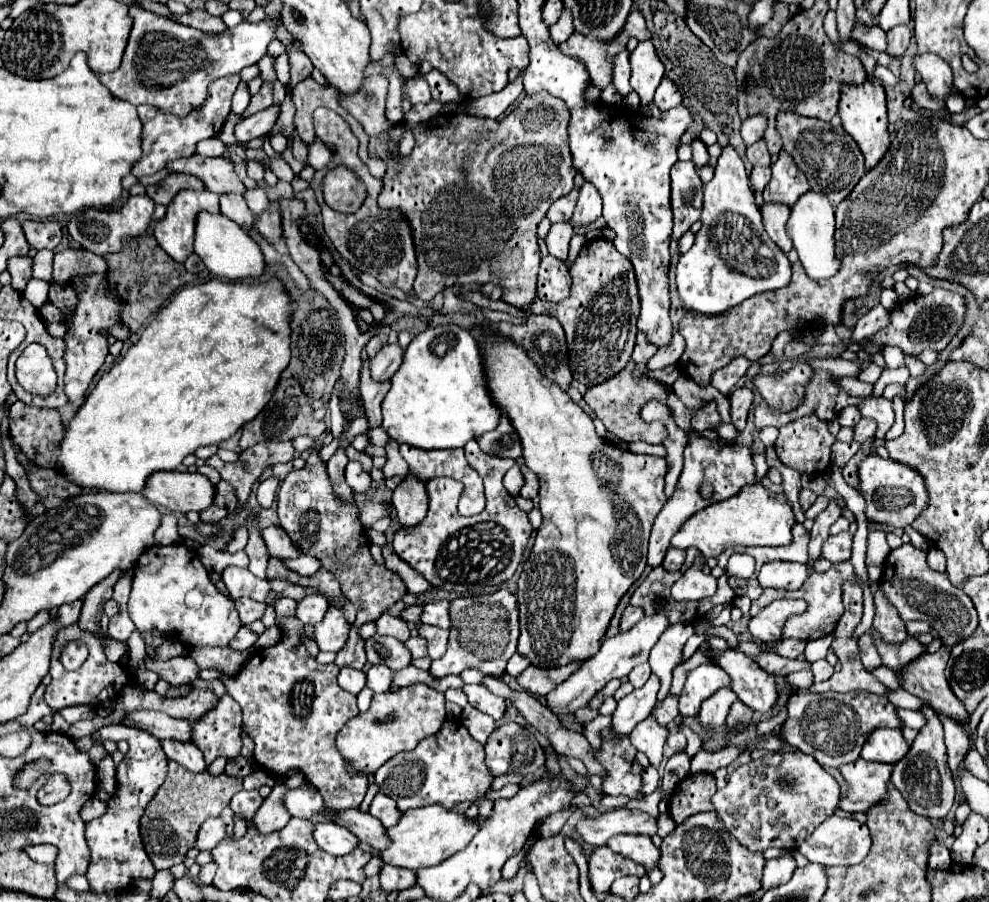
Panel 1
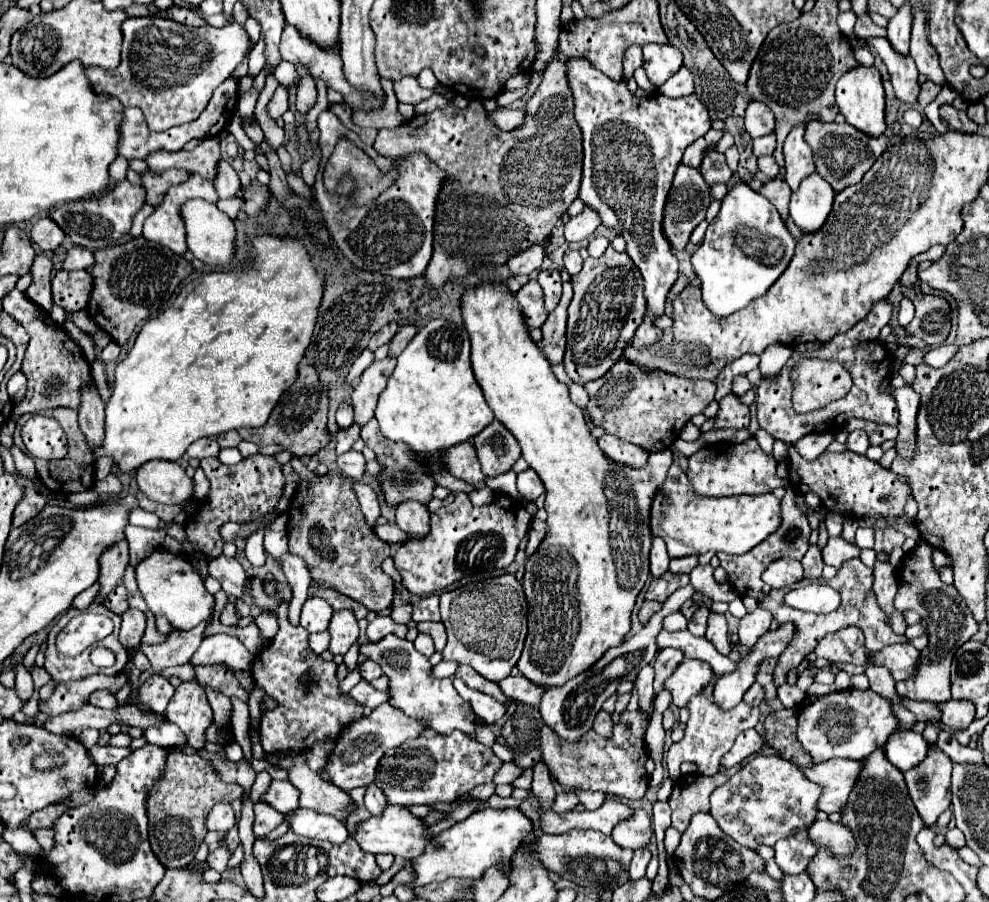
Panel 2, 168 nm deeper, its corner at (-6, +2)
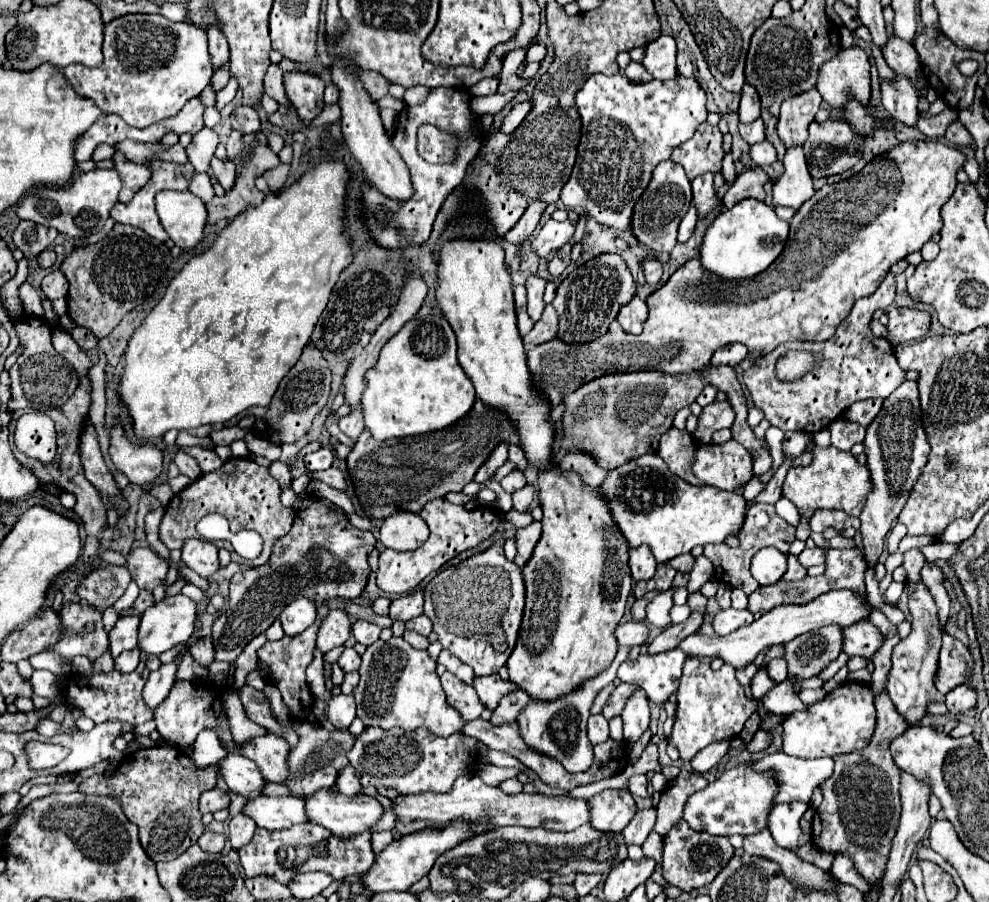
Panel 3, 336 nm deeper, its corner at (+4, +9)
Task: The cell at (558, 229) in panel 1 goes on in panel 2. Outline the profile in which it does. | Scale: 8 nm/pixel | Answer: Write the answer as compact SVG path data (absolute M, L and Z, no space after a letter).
M573 249L565 251L563 265L565 265L565 269L567 269L567 273L569 273L571 277L573 277L573 275L577 275L577 273L581 271L581 267L583 267L583 259L581 259L579 251L573 251Z

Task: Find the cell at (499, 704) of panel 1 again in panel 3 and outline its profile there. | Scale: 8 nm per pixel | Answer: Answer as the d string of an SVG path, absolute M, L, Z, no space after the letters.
M445 672L441 676L441 686L447 694L449 704L453 704L453 708L457 708L461 712L461 716L465 716L465 720L477 720L481 716L481 712L487 708L477 698L477 692L473 690L473 686L463 684L451 672Z

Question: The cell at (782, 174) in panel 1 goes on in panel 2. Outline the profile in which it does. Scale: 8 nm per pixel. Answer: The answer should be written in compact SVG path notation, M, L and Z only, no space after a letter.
M807 115L805 123L799 123L785 139L783 145L783 155L785 155L785 181L791 187L791 191L797 191L801 179L805 179L807 175L811 175L815 171L813 165L813 155L811 155L811 147L807 145L807 141L803 139L805 127L809 121L817 121L817 115Z

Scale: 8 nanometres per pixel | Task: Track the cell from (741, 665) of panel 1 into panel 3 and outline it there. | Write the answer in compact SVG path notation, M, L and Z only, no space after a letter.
M627 622L627 624L619 624L615 638L621 646L641 646L647 642L649 636L649 628L643 622Z

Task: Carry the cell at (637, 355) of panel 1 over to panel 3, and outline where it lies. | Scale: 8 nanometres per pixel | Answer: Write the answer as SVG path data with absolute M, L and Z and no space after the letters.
M635 296L629 304L625 304L617 316L617 322L629 334L639 334L643 330L645 320L647 320L647 304L639 296Z

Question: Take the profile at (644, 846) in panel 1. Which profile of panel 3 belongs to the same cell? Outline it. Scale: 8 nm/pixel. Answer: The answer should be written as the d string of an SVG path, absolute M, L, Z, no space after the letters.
M603 790L595 794L589 804L593 804L591 826L599 832L623 832L625 824L637 814L637 804L627 790Z

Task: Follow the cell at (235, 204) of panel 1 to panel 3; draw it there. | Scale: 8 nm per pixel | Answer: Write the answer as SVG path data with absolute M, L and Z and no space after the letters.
M203 128L199 130L191 144L187 146L187 156L189 156L189 162L199 170L199 172L207 172L211 168L211 158L215 154L215 148L219 144L219 138L217 134L211 130L211 128Z

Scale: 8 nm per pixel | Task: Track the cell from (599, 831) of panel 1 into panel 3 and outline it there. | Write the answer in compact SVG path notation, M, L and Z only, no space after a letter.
M477 774L459 776L453 788L445 794L423 792L423 794L407 794L395 800L397 814L397 832L411 834L423 828L443 828L453 818L479 820L483 816L491 818L491 828L501 826L525 826L525 828L547 828L547 830L575 830L583 824L591 822L591 806L587 800L569 798L569 796L543 796L543 794L503 794L499 788L487 786Z

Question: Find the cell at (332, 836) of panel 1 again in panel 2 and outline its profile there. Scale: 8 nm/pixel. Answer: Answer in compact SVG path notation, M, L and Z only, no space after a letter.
M299 807L297 811L289 811L283 817L285 817L285 823L289 825L289 829L295 835L331 841L331 843L343 843L349 837L345 823L331 817L331 815L323 815L323 813Z

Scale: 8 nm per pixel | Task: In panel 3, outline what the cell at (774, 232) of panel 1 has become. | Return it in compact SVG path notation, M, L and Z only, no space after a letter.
M749 168L737 176L737 182L725 192L723 204L733 206L735 202L743 198L757 198L765 200L765 190L763 186L769 182L769 176L761 168Z

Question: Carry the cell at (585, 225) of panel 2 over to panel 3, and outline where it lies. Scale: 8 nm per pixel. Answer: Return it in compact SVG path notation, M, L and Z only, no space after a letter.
M549 220L549 224L545 224L531 238L531 244L539 256L547 256L551 250L559 250L563 244L567 244L573 238L575 228L577 228L577 222L571 222L571 220L565 220L565 222Z

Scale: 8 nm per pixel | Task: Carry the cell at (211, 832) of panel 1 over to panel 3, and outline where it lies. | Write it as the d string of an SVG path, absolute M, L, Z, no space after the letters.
M213 788L213 790L207 790L201 794L201 800L199 800L201 814L205 814L205 812L215 814L217 810L223 810L227 806L229 806L229 794L219 788Z

